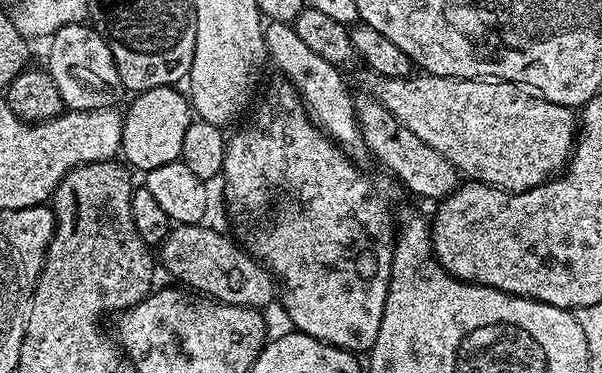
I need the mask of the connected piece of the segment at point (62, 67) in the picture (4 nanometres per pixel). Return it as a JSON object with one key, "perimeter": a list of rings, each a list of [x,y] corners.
{"perimeter":[[[82,21],[63,22],[59,31],[49,40],[50,56],[45,66],[50,72],[52,81],[56,81],[56,89],[60,89],[63,108],[71,111],[99,111],[105,107],[113,107],[124,95],[120,81],[120,73],[116,73],[116,61],[112,57],[112,49],[104,41],[104,37],[93,26],[78,23]]]}

